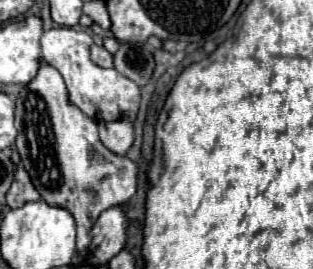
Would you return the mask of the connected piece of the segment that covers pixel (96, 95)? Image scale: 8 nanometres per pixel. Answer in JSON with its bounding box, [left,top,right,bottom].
[41,27,141,123]

